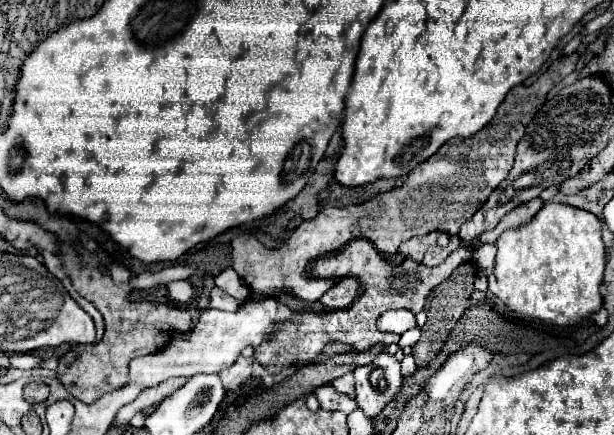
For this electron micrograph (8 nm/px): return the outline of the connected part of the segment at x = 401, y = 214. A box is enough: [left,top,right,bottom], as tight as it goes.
[232,53,578,301]

